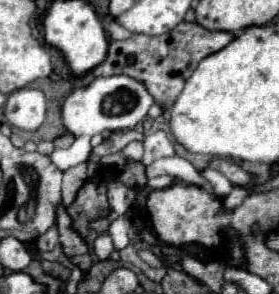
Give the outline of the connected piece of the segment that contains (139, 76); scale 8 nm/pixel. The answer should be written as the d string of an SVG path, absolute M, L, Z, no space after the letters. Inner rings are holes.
M182 22L174 30L162 34L162 36L146 36L146 34L134 34L128 40L112 40L108 48L106 60L92 70L94 76L114 76L124 74L130 76L142 84L146 84L146 90L154 96L156 104L168 110L178 94L182 92L186 80L192 76L198 62L218 50L222 50L226 44L234 40L234 34L230 32L212 32L202 28L196 22Z

